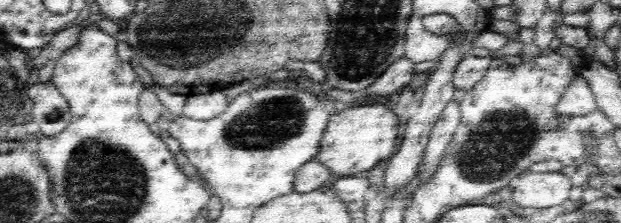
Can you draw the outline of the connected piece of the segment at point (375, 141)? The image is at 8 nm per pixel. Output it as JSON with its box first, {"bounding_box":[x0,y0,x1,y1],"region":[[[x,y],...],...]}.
{"bounding_box":[294,104,400,194],"region":[[[351,104],[348,108],[329,115],[328,126],[320,143],[316,159],[306,162],[296,173],[294,190],[302,194],[329,184],[334,178],[364,175],[370,169],[385,164],[394,154],[400,121],[387,105]]]}

